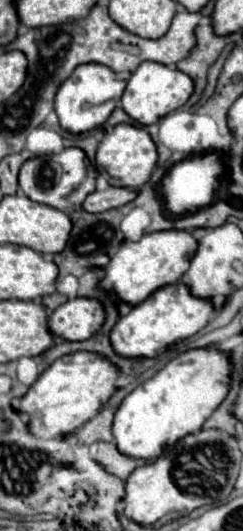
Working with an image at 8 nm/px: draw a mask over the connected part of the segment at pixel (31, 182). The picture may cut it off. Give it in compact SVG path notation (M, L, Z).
M69 147L57 155L33 157L25 161L19 173L19 187L31 201L51 205L59 211L65 211L71 205L81 205L83 199L95 191L95 179L97 179L95 169L85 157L85 153L79 147Z

